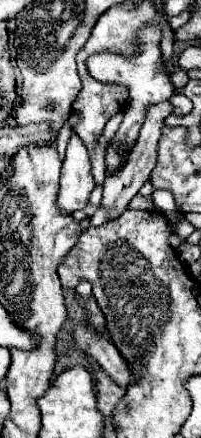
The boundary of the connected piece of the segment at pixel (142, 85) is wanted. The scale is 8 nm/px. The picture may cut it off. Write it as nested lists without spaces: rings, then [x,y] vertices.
[[[147,24],[141,28],[139,32],[139,42],[141,42],[141,54],[127,58],[123,54],[109,54],[109,52],[99,52],[99,54],[91,54],[87,58],[87,70],[89,74],[97,80],[97,82],[105,82],[105,84],[123,84],[129,88],[129,104],[125,110],[125,118],[119,126],[119,130],[115,132],[113,140],[109,142],[109,148],[105,150],[105,164],[107,164],[107,172],[115,174],[119,168],[125,166],[127,162],[127,154],[131,152],[133,144],[137,142],[141,124],[145,120],[145,108],[149,104],[157,104],[165,98],[173,96],[173,86],[169,84],[169,74],[165,70],[165,66],[161,64],[161,52],[159,52],[159,38],[161,38],[161,28],[155,24]]]

